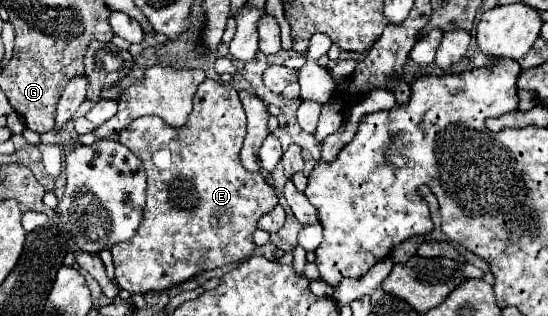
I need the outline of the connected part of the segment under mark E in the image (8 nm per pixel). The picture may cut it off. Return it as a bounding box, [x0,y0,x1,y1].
[111,79,277,293]

